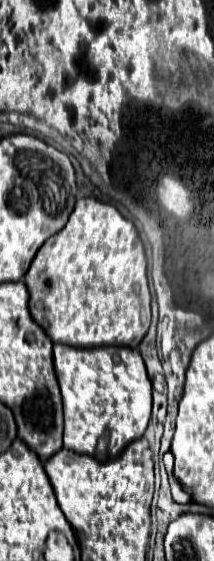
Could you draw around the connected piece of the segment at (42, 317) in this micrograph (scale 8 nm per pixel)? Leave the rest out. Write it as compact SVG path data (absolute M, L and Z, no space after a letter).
M94 198L76 202L68 224L48 238L32 260L24 276L30 292L28 308L38 326L50 336L52 342L66 346L128 346L136 348L150 326L150 290L146 278L144 246L138 240L136 228L130 220L110 206Z

